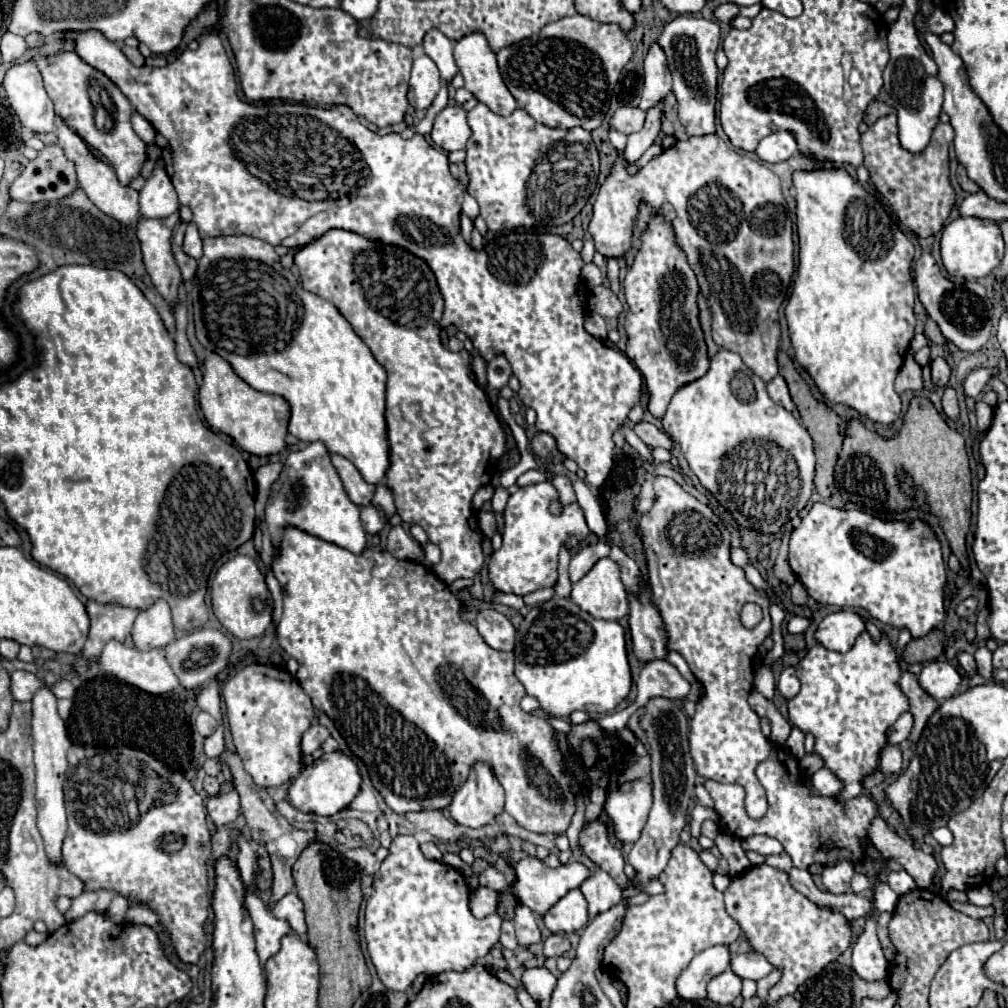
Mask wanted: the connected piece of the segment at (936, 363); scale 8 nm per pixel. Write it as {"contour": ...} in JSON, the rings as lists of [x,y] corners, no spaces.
{"contour":[[[934,358],[932,360],[932,382],[938,386],[946,386],[950,378],[950,366],[946,364],[944,358]]]}

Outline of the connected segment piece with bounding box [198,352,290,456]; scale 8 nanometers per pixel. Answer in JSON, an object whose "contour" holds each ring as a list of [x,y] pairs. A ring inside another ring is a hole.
{"contour":[[[214,352],[206,356],[202,370],[204,370],[204,382],[198,390],[198,402],[206,422],[214,430],[228,434],[236,442],[236,446],[240,446],[248,454],[254,456],[278,454],[286,446],[284,438],[288,434],[288,420],[290,420],[288,402],[282,396],[264,394],[248,386],[242,378],[234,374],[232,366]]]}

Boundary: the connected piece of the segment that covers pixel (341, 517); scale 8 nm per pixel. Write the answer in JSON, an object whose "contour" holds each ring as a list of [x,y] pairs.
{"contour":[[[310,442],[304,450],[292,452],[286,458],[284,470],[274,482],[266,502],[266,524],[274,546],[280,544],[284,526],[296,526],[340,548],[348,548],[354,554],[360,554],[366,546],[360,508],[346,496],[342,480],[330,462],[330,452],[322,442]]]}

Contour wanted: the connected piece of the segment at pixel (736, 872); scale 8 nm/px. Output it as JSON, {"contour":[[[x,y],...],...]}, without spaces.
{"contour":[[[720,832],[714,842],[716,842],[718,850],[722,852],[722,856],[728,860],[728,864],[730,864],[728,874],[732,878],[740,876],[742,872],[746,872],[752,866],[752,862],[746,858],[746,854],[744,854],[744,850],[740,846],[740,838],[736,838],[732,834],[726,834],[726,832]]]}

